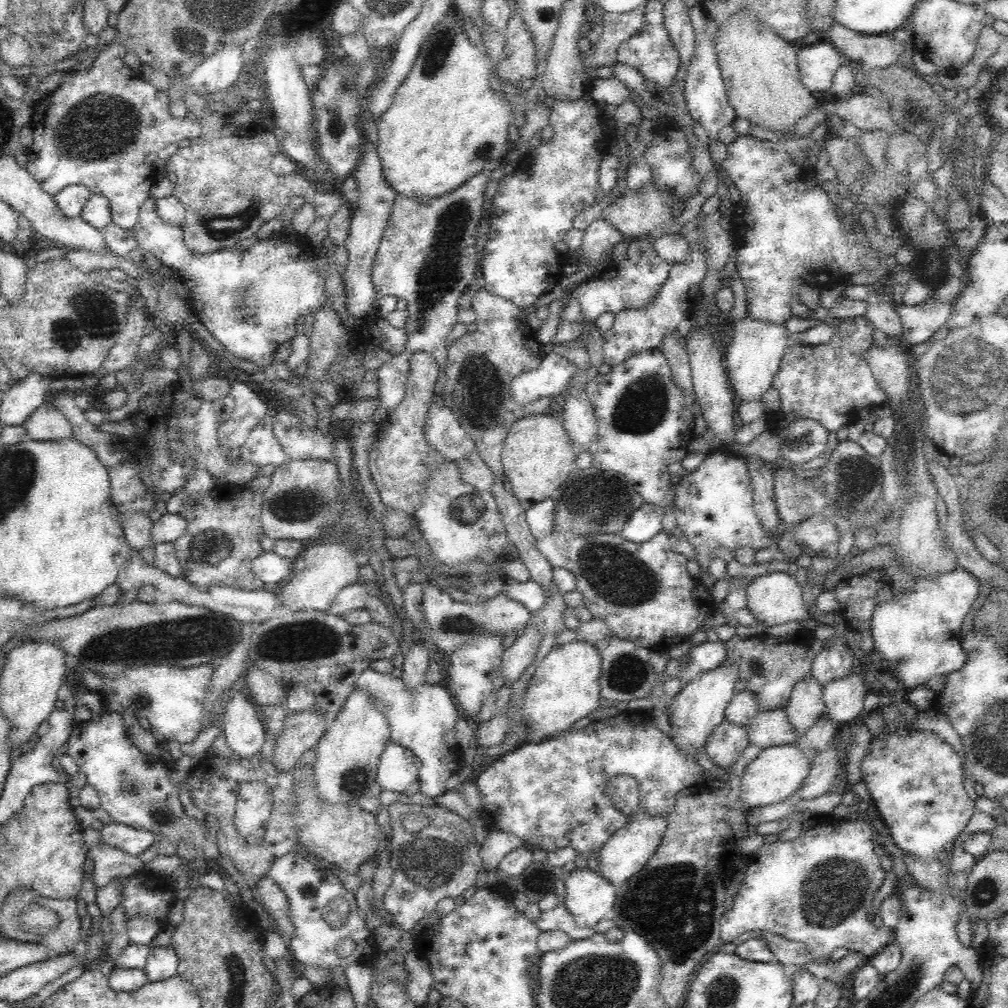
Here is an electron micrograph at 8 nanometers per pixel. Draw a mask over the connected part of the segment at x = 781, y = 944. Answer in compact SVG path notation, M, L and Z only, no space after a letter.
M769 931L758 933L763 936L757 937L764 940L766 946L772 951L774 961L783 966L783 971L789 977L800 968L800 964L806 964L812 960L804 943L798 943L796 940L790 940Z

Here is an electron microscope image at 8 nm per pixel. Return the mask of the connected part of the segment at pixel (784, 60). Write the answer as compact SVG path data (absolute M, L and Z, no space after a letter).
M740 8L728 16L718 28L714 43L728 104L737 118L746 118L751 125L761 126L776 137L819 107L801 81L797 51L749 8Z

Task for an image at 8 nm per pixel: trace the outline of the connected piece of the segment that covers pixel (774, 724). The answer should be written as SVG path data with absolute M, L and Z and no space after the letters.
M784 709L758 711L748 724L748 742L765 749L772 746L795 745L799 739L790 726Z

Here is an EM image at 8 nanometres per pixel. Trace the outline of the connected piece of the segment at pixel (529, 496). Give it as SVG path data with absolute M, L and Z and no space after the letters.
M546 414L526 416L512 424L501 452L504 475L508 476L512 494L519 500L524 511L550 496L578 469L578 451L568 437L562 419Z

